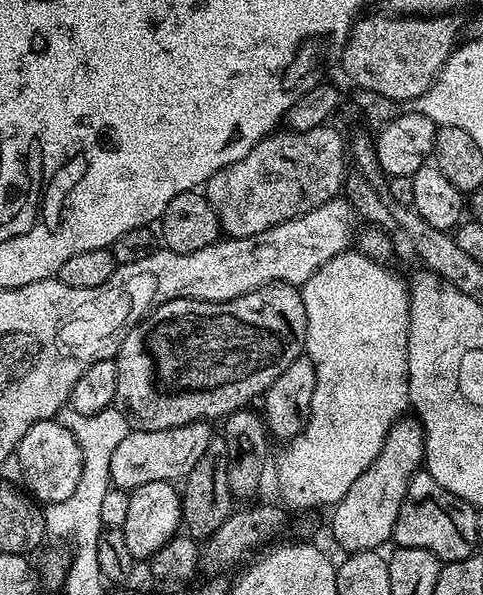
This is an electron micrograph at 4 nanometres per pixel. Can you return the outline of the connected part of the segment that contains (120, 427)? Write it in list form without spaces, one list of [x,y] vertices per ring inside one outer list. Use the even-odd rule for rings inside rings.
[[[64,407],[59,410],[57,420],[65,428],[71,429],[71,433],[76,437],[80,445],[81,455],[83,456],[83,467],[76,491],[65,499],[64,502],[48,503],[44,506],[44,520],[48,528],[55,528],[55,525],[61,525],[68,519],[83,517],[87,513],[87,501],[98,503],[105,497],[111,488],[109,475],[109,459],[113,451],[117,451],[117,443],[125,439],[129,432],[129,418],[122,409],[112,407],[105,411],[97,411],[93,415],[81,415],[81,411]]]

